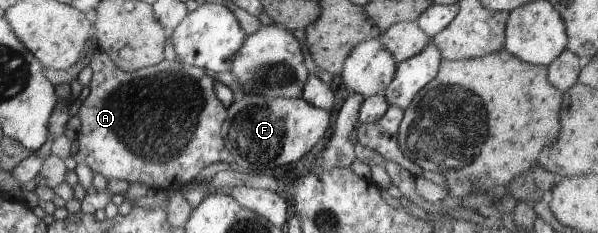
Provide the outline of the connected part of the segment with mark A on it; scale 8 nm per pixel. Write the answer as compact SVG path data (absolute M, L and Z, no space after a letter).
M96 48L88 63L93 77L88 84L90 93L82 101L78 114L81 131L78 133L78 152L73 155L78 163L88 165L97 174L101 173L108 181L141 183L153 190L180 190L211 163L234 161L222 137L222 126L227 117L227 107L215 96L213 77L204 69L164 59L157 65L136 72L119 69L109 56Z

